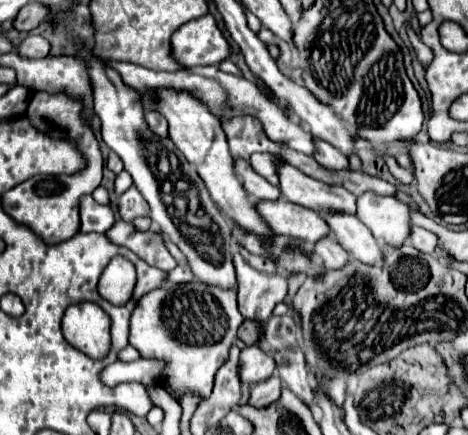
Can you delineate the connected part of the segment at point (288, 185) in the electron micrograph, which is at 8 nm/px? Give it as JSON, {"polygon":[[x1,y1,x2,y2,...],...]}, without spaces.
{"polygon":[[278,161,276,171,280,177,278,187,284,199,314,211,322,209,336,209,346,213,356,211,356,197,348,189,324,185,322,181,316,181,306,173,300,173,300,169,292,167,286,161]]}

